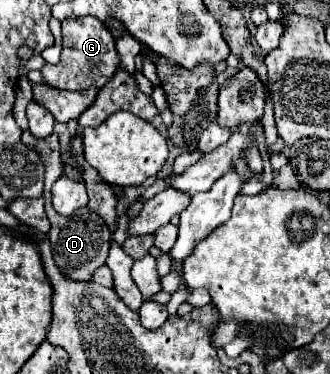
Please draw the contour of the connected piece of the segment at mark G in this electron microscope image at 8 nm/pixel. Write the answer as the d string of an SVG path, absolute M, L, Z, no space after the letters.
M92 16L68 18L62 22L62 58L58 64L46 64L40 72L48 86L60 90L88 90L102 88L118 68L118 54L114 48L114 38L106 26Z

